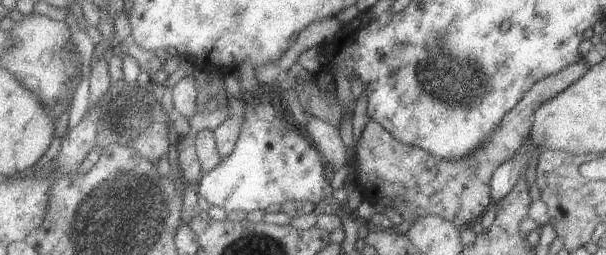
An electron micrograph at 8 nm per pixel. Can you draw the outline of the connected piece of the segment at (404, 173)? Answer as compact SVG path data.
M582 58L552 74L539 80L522 97L502 122L492 132L490 140L480 146L477 152L464 156L462 160L444 160L424 148L406 144L398 140L383 124L369 119L368 125L357 144L358 169L362 185L366 188L369 201L375 200L374 192L378 196L388 196L394 200L396 208L405 220L414 220L426 215L440 216L459 226L461 229L479 220L492 203L490 182L496 168L514 156L522 148L522 142L530 134L534 112L546 100L552 100L556 94L566 90L581 76L590 70L588 62Z

